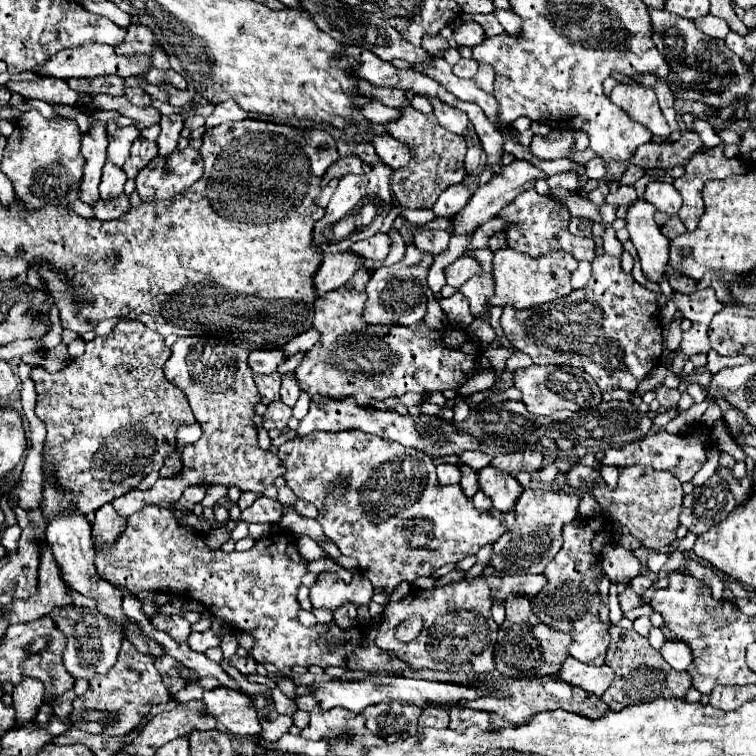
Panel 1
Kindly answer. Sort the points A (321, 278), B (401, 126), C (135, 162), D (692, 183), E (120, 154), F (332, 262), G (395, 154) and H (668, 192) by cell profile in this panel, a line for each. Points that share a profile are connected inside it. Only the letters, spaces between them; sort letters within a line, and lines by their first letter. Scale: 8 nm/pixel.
A F
B
C
D
E
G
H

